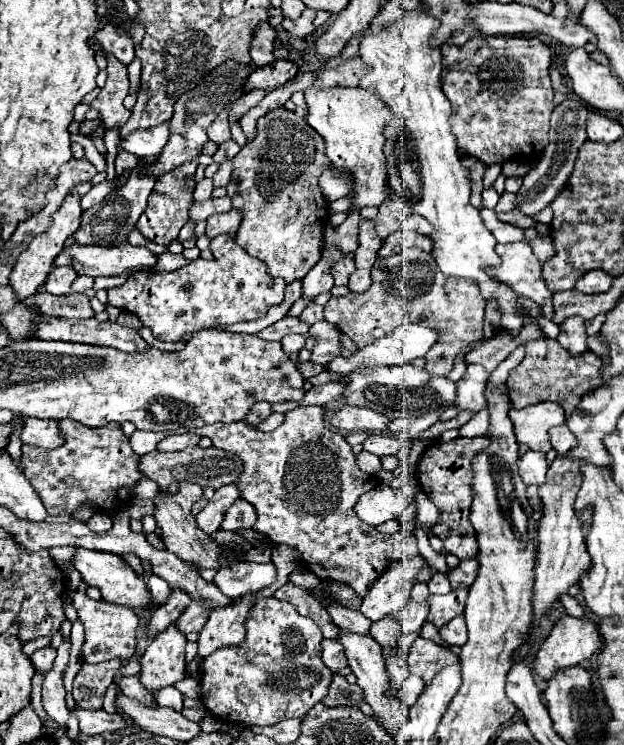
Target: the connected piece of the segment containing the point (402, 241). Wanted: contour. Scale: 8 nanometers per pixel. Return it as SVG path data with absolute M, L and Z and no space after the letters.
M401 230L401 232L391 234L391 236L383 242L383 246L381 246L381 250L379 250L379 256L381 256L381 258L387 258L387 256L393 256L393 254L403 252L403 250L407 250L407 248L413 248L413 246L423 248L423 250L433 250L433 242L431 242L427 236L423 236L423 234L419 234L419 232Z

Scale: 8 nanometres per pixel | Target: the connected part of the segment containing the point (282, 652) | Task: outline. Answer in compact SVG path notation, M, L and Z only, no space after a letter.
M273 596L261 598L249 612L247 636L237 646L219 648L203 660L201 700L205 708L223 722L241 722L245 726L271 726L285 718L305 716L317 702L327 696L333 672L321 660L321 628L307 616L301 616L289 602Z

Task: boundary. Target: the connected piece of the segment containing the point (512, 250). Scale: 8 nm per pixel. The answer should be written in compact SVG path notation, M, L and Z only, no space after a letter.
M529 228L525 230L525 240L513 242L513 244L497 244L495 252L501 258L501 266L491 268L493 276L511 286L519 296L531 298L539 308L543 310L545 318L553 316L553 300L551 292L547 290L547 284L541 276L541 262L533 254L529 238L535 238L537 230Z

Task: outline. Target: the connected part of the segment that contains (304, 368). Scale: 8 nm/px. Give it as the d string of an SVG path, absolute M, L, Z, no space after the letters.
M297 362L297 370L303 374L303 378L311 378L311 376L317 376L319 372L323 372L325 368L319 366L319 364L315 364L315 362L305 362L305 364Z

